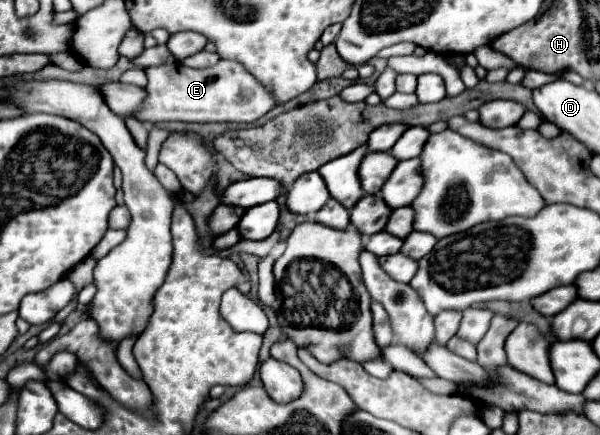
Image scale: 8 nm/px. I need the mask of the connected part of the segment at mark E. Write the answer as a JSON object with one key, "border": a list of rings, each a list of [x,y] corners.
{"border":[[[218,61],[212,67],[206,69],[192,69],[182,63],[170,63],[170,65],[156,65],[144,69],[148,75],[148,97],[146,105],[136,117],[140,121],[148,123],[160,123],[160,121],[190,121],[190,123],[252,123],[260,119],[264,113],[274,109],[274,99],[242,65],[236,61]]]}

